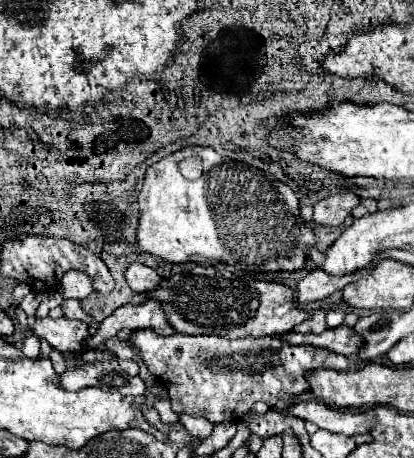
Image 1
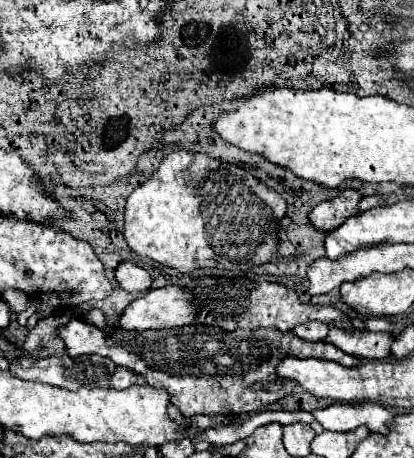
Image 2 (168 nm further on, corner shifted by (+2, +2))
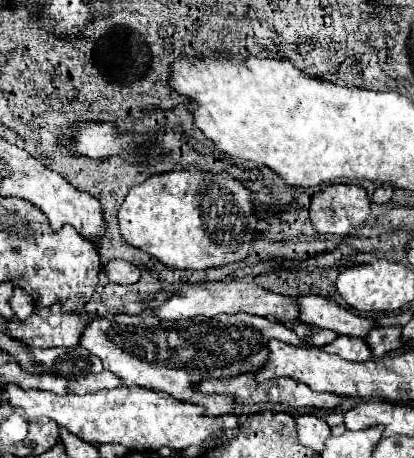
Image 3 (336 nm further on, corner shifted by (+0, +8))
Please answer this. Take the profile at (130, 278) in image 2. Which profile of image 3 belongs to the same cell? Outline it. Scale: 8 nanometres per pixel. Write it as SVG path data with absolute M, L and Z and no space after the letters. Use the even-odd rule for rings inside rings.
M110 260L104 268L108 280L114 284L134 284L140 280L140 268L126 260Z

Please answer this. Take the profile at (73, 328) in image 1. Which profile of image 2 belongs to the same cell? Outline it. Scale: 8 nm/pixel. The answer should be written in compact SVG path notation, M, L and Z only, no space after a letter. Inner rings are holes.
M72 318L66 326L58 330L66 344L68 356L76 358L82 354L98 354L110 358L116 366L126 366L130 372L136 372L146 378L154 388L164 388L170 394L172 404L186 416L218 416L218 414L250 414L256 408L272 404L284 396L292 394L292 382L282 382L282 388L276 392L254 388L256 382L274 382L276 364L288 356L304 358L322 358L332 360L342 366L356 366L360 360L334 344L324 342L304 342L298 336L278 334L274 328L226 332L214 326L190 324L170 330L146 330L130 332L114 328L112 334L106 334L98 326Z

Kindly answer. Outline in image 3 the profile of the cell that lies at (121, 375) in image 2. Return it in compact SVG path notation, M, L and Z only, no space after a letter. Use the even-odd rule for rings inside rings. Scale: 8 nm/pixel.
M104 370L96 376L90 376L88 380L80 380L80 384L70 384L68 392L96 392L96 390L110 390L110 388L118 388L122 384L122 380L118 376L114 376L112 372Z

